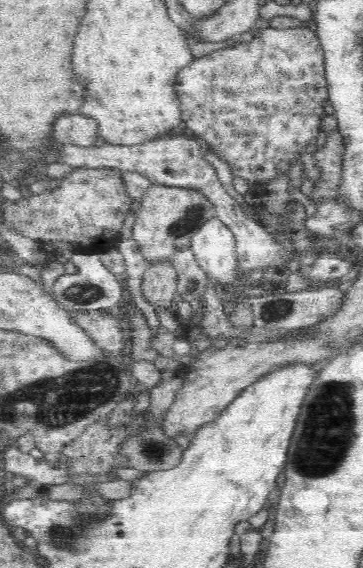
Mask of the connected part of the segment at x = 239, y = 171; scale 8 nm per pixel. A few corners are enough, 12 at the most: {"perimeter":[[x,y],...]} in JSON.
{"perimeter":[[306,26],[194,58],[174,92],[250,199],[321,132]]}

